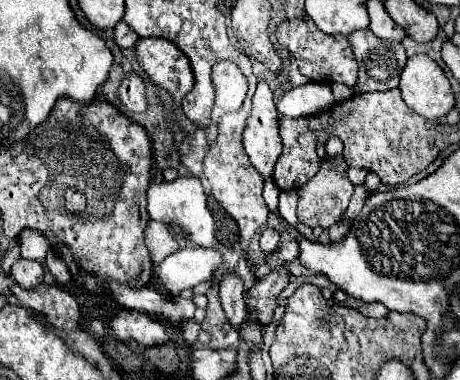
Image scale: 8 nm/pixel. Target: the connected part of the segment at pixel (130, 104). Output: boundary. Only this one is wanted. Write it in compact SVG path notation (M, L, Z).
M133 70L123 76L123 82L119 86L119 100L129 112L145 112L147 100L145 100L145 84L141 76Z

